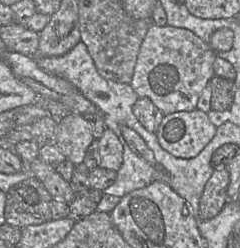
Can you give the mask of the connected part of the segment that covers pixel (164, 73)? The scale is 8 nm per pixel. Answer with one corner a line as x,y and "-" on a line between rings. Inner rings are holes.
152,24
140,46
130,85
139,97
149,98
165,115
193,111
203,89
215,76
213,62
216,56
209,44
193,32

